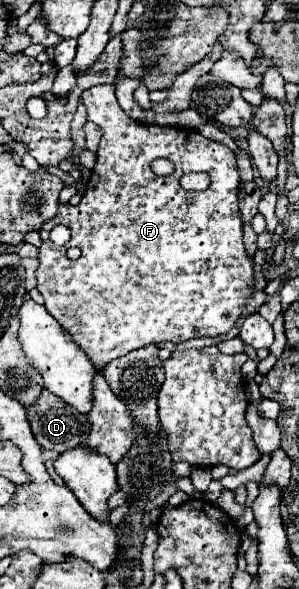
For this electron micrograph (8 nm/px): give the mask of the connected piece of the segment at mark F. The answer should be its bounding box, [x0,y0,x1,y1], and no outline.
[37,84,253,366]

